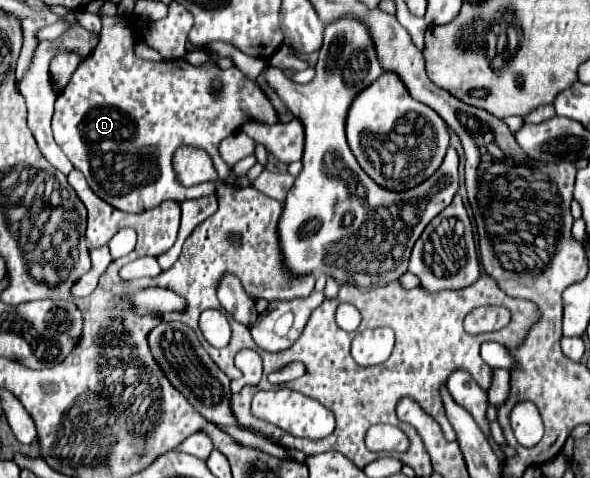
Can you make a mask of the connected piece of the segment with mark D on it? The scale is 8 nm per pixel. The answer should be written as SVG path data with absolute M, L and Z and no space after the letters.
M101 17L101 19L103 19L103 29L99 33L101 41L97 49L89 57L85 57L71 75L71 81L63 89L63 95L59 95L55 101L55 115L53 115L53 135L57 145L69 157L69 161L79 171L83 171L95 195L99 195L103 201L107 201L109 205L121 211L141 213L151 207L157 207L167 199L185 201L217 193L217 181L207 181L193 187L185 187L183 183L177 181L177 173L173 167L173 153L183 145L207 151L215 165L219 181L232 185L235 181L233 170L219 157L217 151L221 139L239 133L253 115L255 121L263 121L265 125L279 123L271 99L263 93L257 81L247 79L237 67L231 67L223 71L223 95L215 95L213 65L191 65L185 59L173 59L173 61L169 59L161 63L137 59L133 55L135 37L129 23L123 17Z

